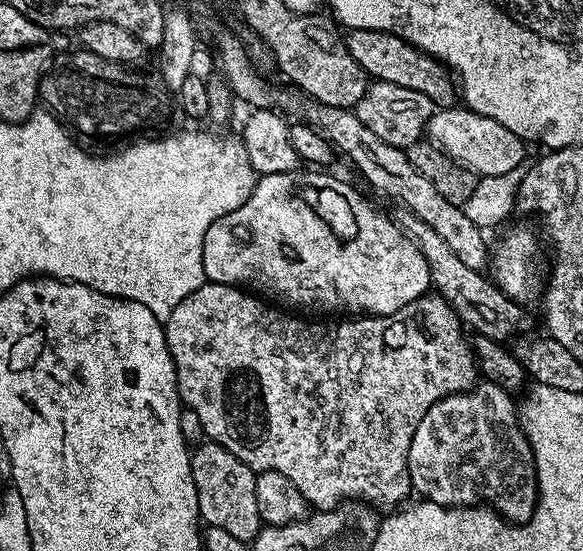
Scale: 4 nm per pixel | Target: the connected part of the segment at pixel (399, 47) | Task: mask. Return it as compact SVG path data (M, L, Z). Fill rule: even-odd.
M371 29L350 30L344 36L344 41L351 57L359 61L366 76L382 83L403 85L403 89L415 89L415 93L423 93L431 97L431 101L438 108L451 107L458 102L459 91L450 68L434 55L428 55L426 51L412 47L409 42L399 38L395 33Z

